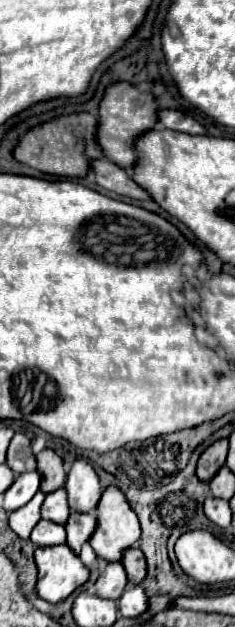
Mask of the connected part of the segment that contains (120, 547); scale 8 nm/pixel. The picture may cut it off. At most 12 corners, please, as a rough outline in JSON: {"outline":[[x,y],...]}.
{"outline":[[115,487],[103,491],[89,543],[111,563],[141,539],[139,519]]}

